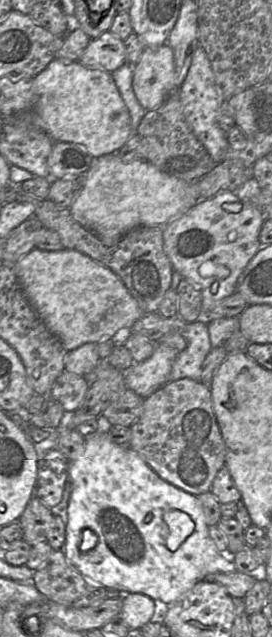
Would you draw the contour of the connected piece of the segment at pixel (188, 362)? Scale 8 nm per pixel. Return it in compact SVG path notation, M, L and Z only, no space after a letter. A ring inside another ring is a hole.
M202 321L186 323L178 333L185 338L187 346L176 356L168 382L182 378L201 382L203 362L212 349L208 325Z

